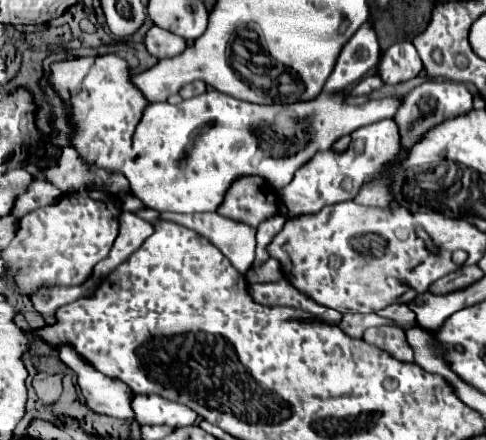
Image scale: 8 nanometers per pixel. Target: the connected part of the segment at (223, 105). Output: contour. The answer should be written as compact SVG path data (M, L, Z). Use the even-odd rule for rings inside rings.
M206 91L194 99L182 101L180 105L152 103L138 123L132 143L132 155L126 159L122 171L130 181L130 191L142 199L142 203L156 211L174 213L206 213L216 211L228 191L230 183L242 175L262 175L276 191L286 187L296 169L314 157L320 149L330 149L332 143L348 135L350 131L396 115L402 105L402 97L392 95L378 101L366 101L362 105L346 105L344 97L320 93L312 101L300 101L292 105L254 105L242 103L220 91Z

